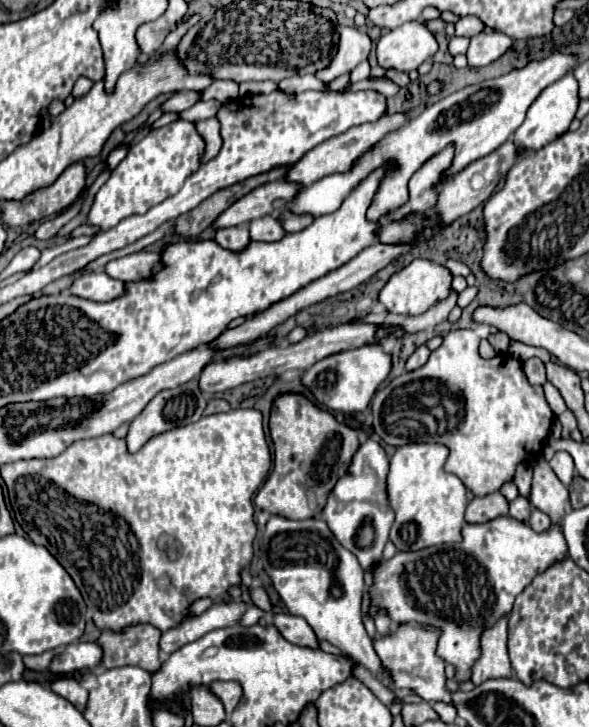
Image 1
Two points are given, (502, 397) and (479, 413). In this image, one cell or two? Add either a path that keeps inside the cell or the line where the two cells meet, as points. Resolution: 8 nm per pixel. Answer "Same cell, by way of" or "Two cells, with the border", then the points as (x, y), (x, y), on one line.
Same cell, by way of (491, 411)

